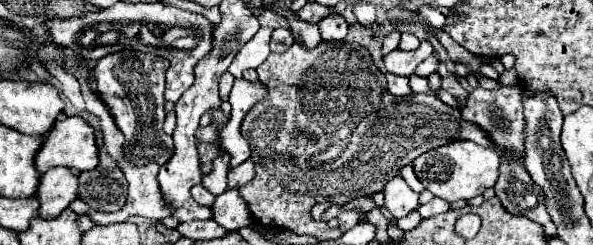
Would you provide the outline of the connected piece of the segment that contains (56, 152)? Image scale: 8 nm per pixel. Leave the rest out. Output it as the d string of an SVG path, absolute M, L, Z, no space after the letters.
M82 117L56 119L54 127L44 135L42 147L36 151L34 167L38 173L46 173L52 167L68 167L76 171L88 171L98 165L98 149L94 143L94 129Z

